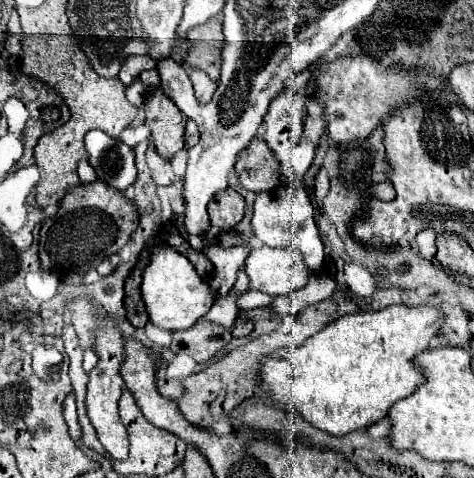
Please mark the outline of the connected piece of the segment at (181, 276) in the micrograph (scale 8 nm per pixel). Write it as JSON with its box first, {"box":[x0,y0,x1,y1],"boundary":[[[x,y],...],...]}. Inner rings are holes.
{"box":[140,248,214,332],"boundary":[[[162,248],[152,254],[152,260],[142,274],[140,290],[150,322],[172,332],[194,326],[214,304],[210,282],[200,278],[192,262],[186,256],[182,256],[176,248]]]}

